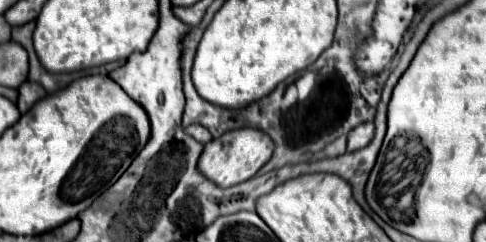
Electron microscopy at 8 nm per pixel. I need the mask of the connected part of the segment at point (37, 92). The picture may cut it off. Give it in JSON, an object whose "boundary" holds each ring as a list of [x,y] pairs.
{"boundary":[[[25,81],[23,85],[19,85],[19,99],[17,99],[19,111],[21,111],[21,113],[27,113],[27,109],[29,109],[35,101],[43,99],[45,95],[47,95],[47,93],[45,93],[45,89],[43,89],[39,83],[35,83],[35,81]]]}

